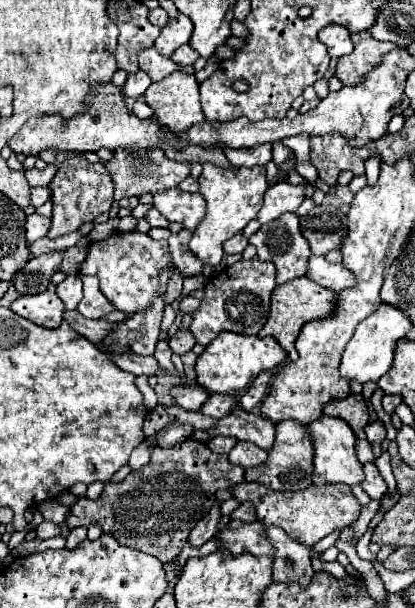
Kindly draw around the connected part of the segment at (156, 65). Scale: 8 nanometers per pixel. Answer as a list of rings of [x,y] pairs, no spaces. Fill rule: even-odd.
[[[154,47],[140,50],[138,53],[138,63],[140,69],[144,69],[154,81],[160,81],[160,79],[164,79],[166,75],[170,75],[174,71],[194,73],[192,67],[178,67],[176,63],[170,63],[170,59],[158,55],[158,51]]]

